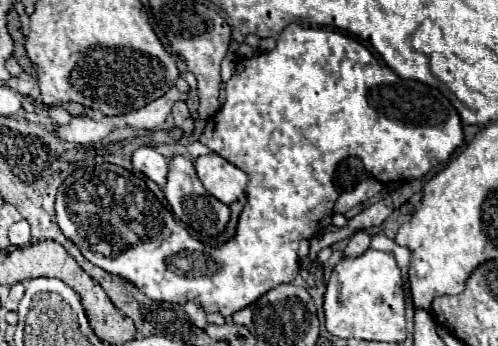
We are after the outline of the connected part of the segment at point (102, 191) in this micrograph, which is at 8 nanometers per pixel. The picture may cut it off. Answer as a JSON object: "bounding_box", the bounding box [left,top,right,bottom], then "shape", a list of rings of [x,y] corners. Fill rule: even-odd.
{"bounding_box":[56,24,464,316],"shape":[[[290,24],[288,28],[284,28],[284,32],[278,36],[278,44],[272,52],[260,52],[258,56],[252,58],[240,58],[236,62],[236,72],[232,74],[232,78],[226,82],[226,102],[224,106],[206,122],[206,128],[200,136],[200,142],[206,144],[212,152],[220,154],[222,158],[226,158],[228,162],[232,162],[236,168],[240,168],[242,172],[248,174],[248,188],[246,188],[246,206],[238,218],[236,224],[236,234],[220,244],[220,246],[208,246],[204,242],[198,242],[196,238],[192,238],[182,226],[176,224],[173,213],[162,206],[162,202],[154,196],[154,192],[146,186],[144,178],[124,170],[120,166],[114,164],[100,164],[100,166],[90,166],[90,168],[80,168],[74,170],[58,188],[56,194],[56,222],[62,230],[62,234],[72,240],[78,250],[84,254],[86,260],[90,260],[92,264],[104,268],[110,274],[118,274],[124,280],[132,282],[136,288],[140,288],[148,298],[152,300],[160,300],[160,302],[178,302],[184,304],[188,300],[196,300],[196,304],[200,304],[206,312],[220,312],[222,316],[232,316],[232,312],[246,308],[248,304],[252,304],[252,300],[258,300],[264,292],[268,292],[268,288],[292,282],[298,272],[300,272],[300,258],[298,258],[298,244],[302,239],[311,239],[318,232],[326,229],[326,226],[332,224],[332,208],[334,202],[338,200],[338,190],[332,184],[332,176],[336,170],[336,164],[340,160],[348,157],[358,157],[364,164],[365,169],[372,174],[376,180],[380,182],[398,182],[398,180],[414,180],[414,178],[422,178],[426,172],[430,172],[434,166],[438,166],[440,162],[446,162],[450,158],[450,154],[464,142],[462,132],[460,132],[460,116],[458,112],[452,108],[450,112],[450,100],[446,98],[446,108],[444,108],[444,96],[436,90],[430,88],[422,82],[416,80],[402,80],[398,74],[395,74],[389,67],[383,66],[370,54],[370,50],[366,46],[362,46],[358,40],[348,38],[340,32],[332,32],[325,27],[302,28],[298,24]]]}

